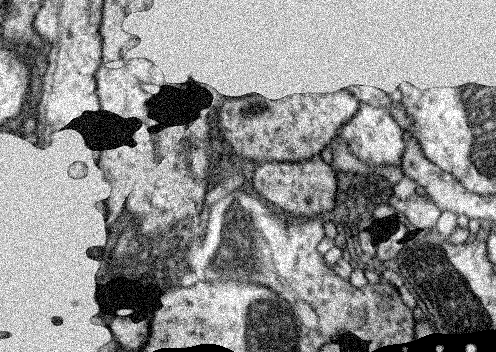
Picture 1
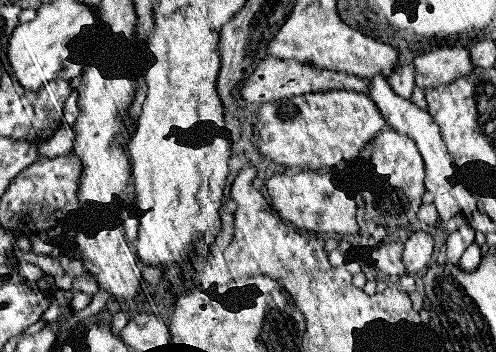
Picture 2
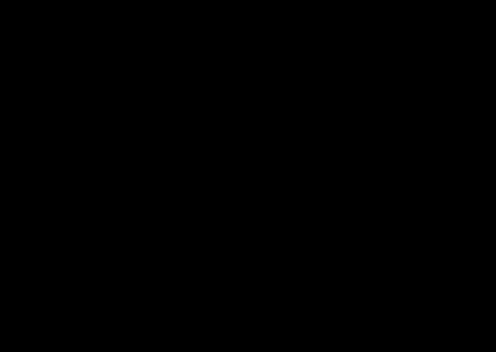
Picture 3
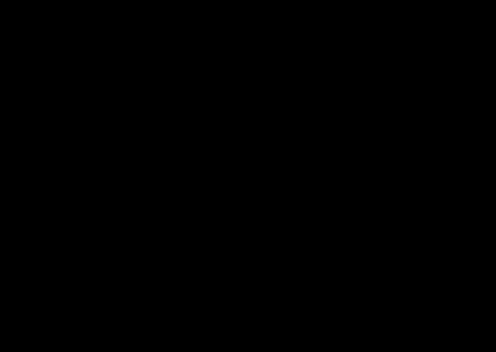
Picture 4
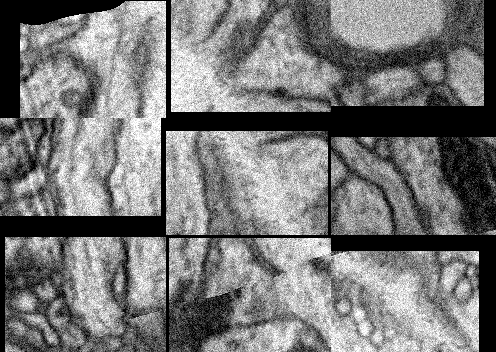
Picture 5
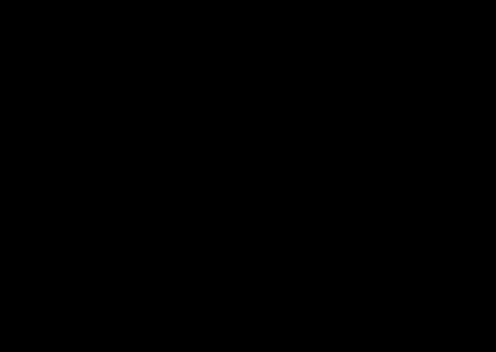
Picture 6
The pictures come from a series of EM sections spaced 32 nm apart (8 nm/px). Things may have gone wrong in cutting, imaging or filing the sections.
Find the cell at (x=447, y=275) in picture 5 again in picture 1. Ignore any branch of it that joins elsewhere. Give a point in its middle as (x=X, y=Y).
(x=447, y=224)

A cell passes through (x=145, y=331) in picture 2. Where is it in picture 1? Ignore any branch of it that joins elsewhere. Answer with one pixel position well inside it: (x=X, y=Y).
(x=132, y=329)

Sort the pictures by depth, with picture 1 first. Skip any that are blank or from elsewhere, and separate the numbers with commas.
1, 5, 2

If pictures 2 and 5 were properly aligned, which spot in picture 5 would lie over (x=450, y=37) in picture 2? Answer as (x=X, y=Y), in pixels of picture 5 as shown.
(x=402, y=54)

